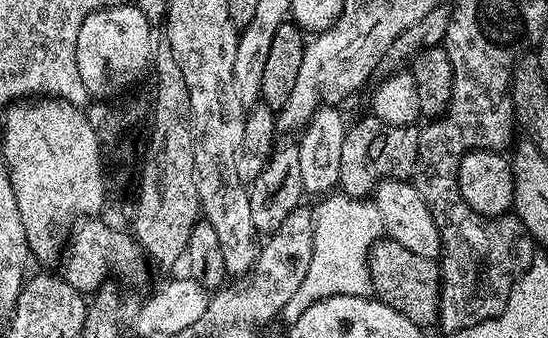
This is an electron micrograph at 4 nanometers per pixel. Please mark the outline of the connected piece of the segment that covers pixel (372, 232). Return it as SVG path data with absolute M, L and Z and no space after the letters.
M331 193L322 200L323 203L318 208L314 208L315 232L313 233L313 261L309 261L309 273L305 273L305 281L301 281L301 289L289 297L285 305L282 318L287 321L294 321L301 317L301 313L310 303L316 299L327 299L330 295L365 295L370 296L371 274L367 258L371 252L371 246L378 239L384 238L385 232L383 222L379 217L377 205L374 201L367 199L355 199L352 195L342 193Z

